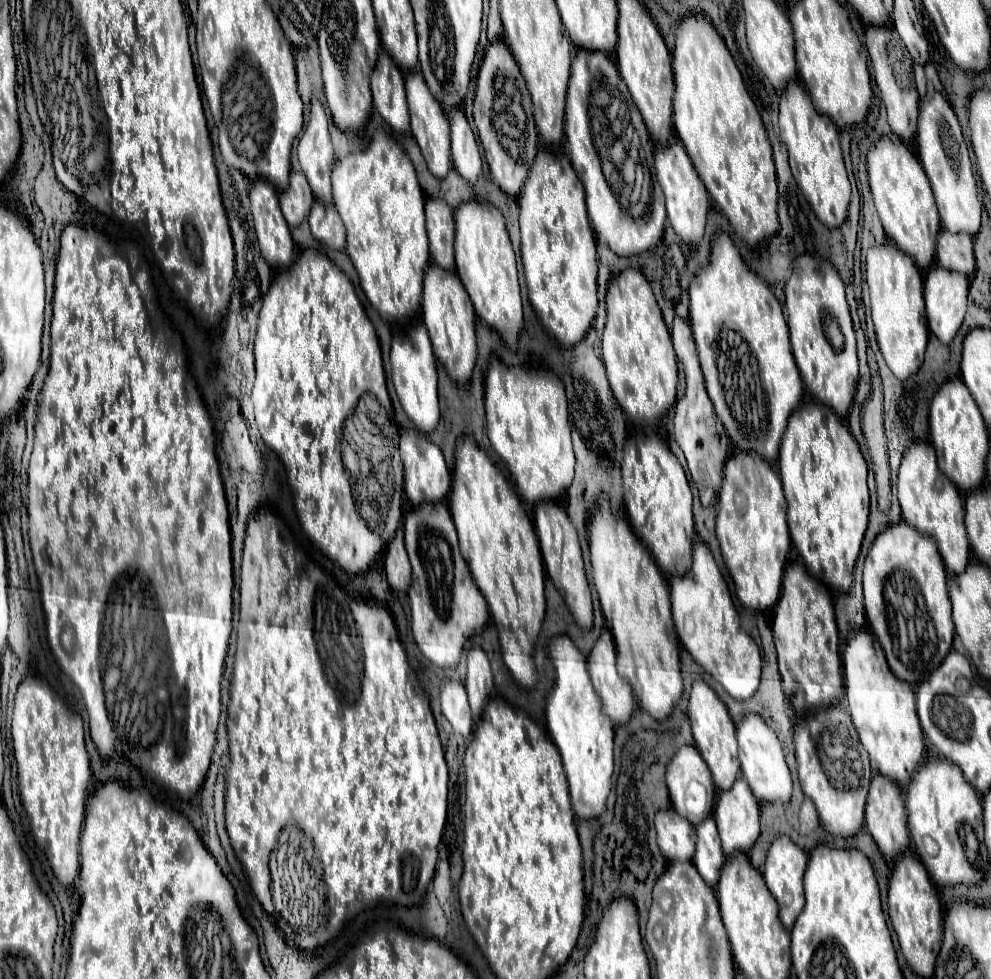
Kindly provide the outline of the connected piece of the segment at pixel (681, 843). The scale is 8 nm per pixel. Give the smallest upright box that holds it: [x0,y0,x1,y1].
[656,807,694,861]

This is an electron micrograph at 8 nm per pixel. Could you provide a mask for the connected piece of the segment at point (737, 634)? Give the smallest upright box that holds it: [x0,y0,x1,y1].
[670,539,760,699]

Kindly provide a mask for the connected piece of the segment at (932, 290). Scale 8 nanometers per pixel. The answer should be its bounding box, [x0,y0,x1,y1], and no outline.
[924,267,970,345]

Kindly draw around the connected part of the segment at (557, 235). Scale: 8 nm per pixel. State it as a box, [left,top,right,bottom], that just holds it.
[518,151,598,347]

